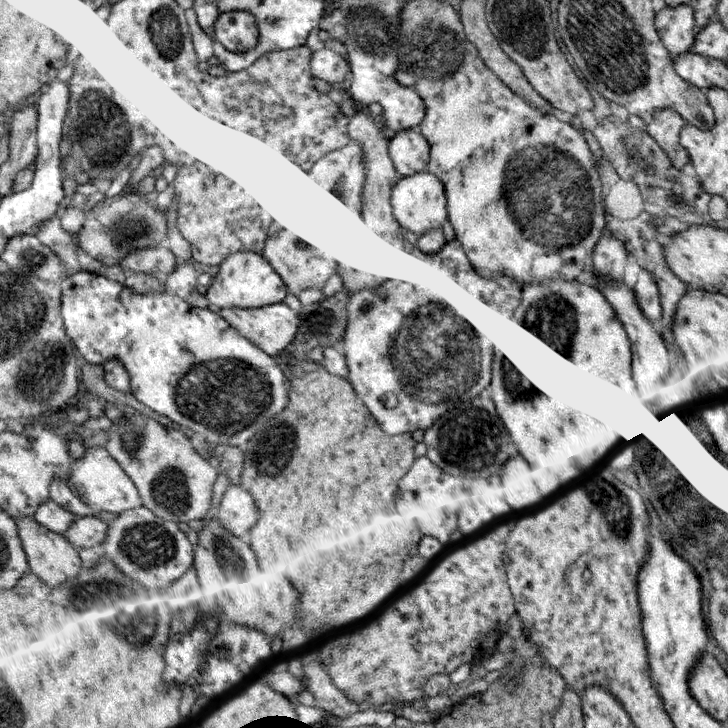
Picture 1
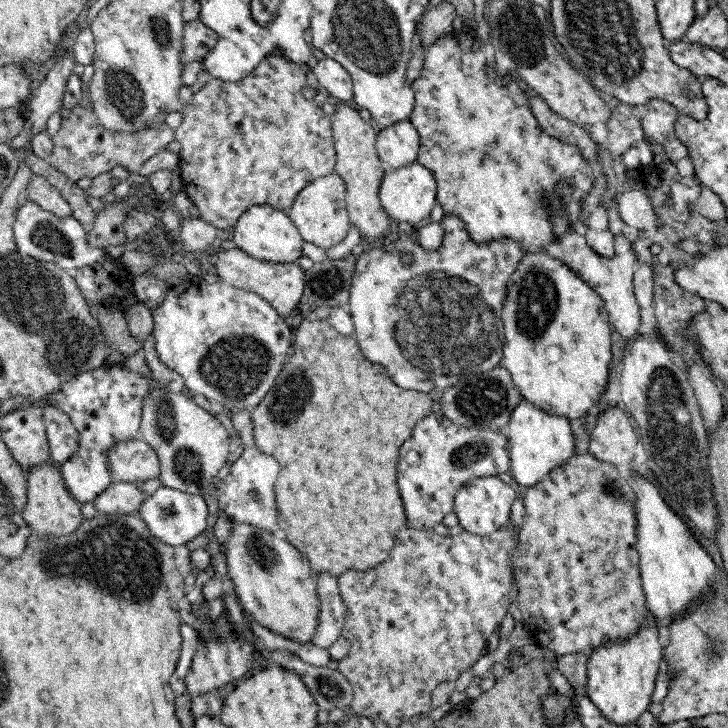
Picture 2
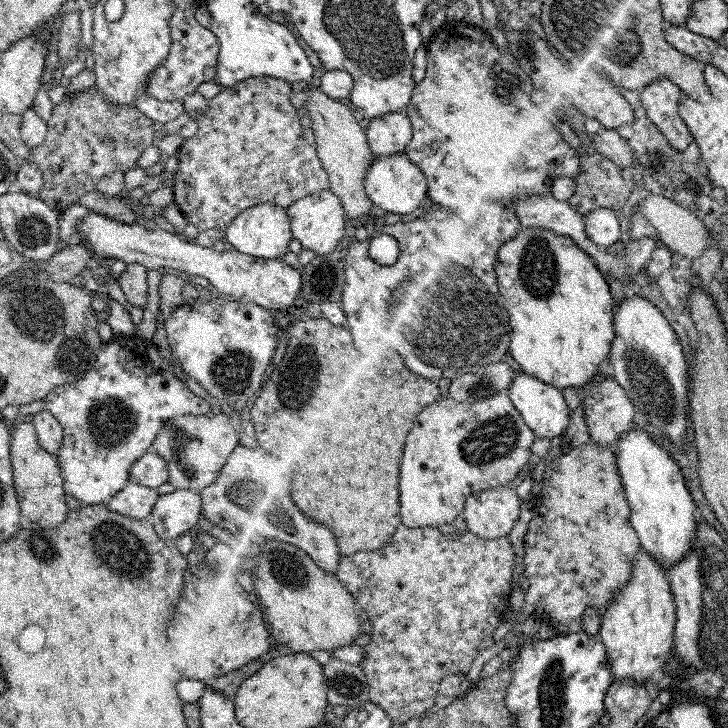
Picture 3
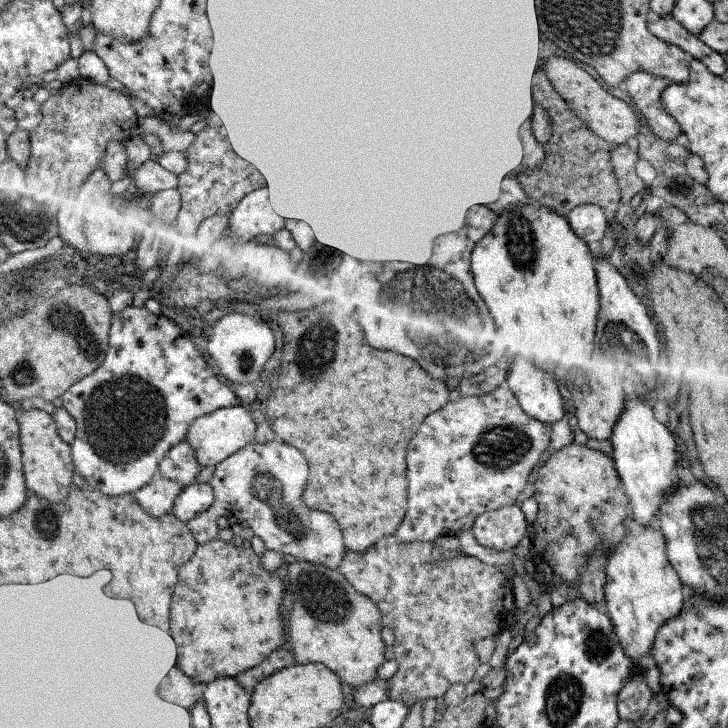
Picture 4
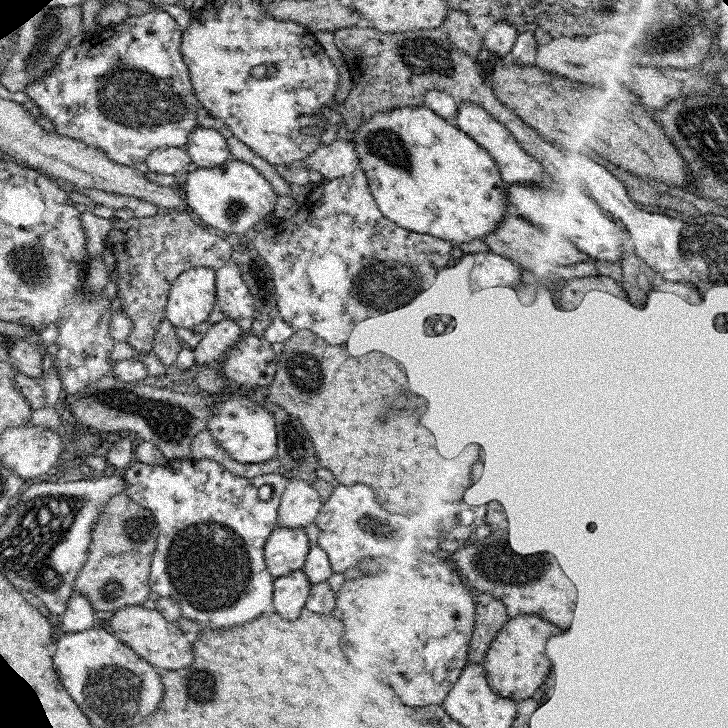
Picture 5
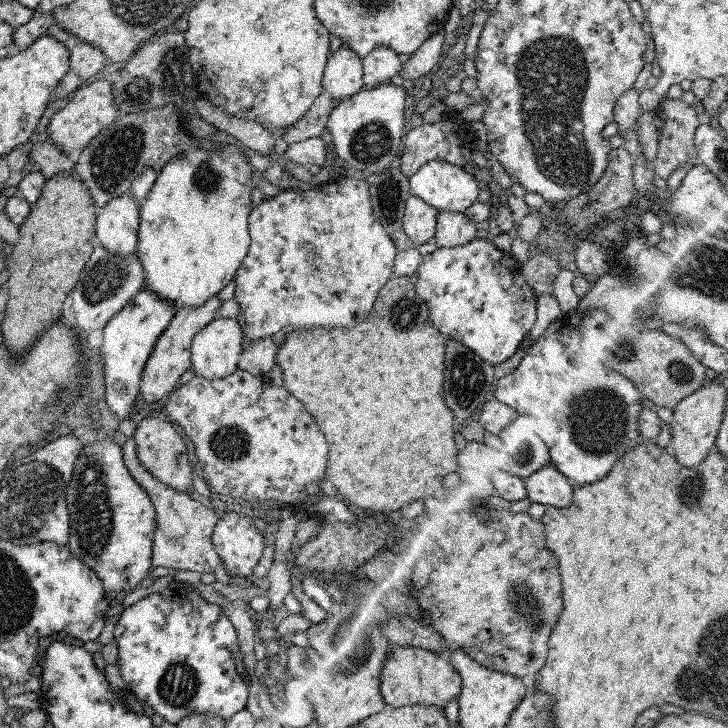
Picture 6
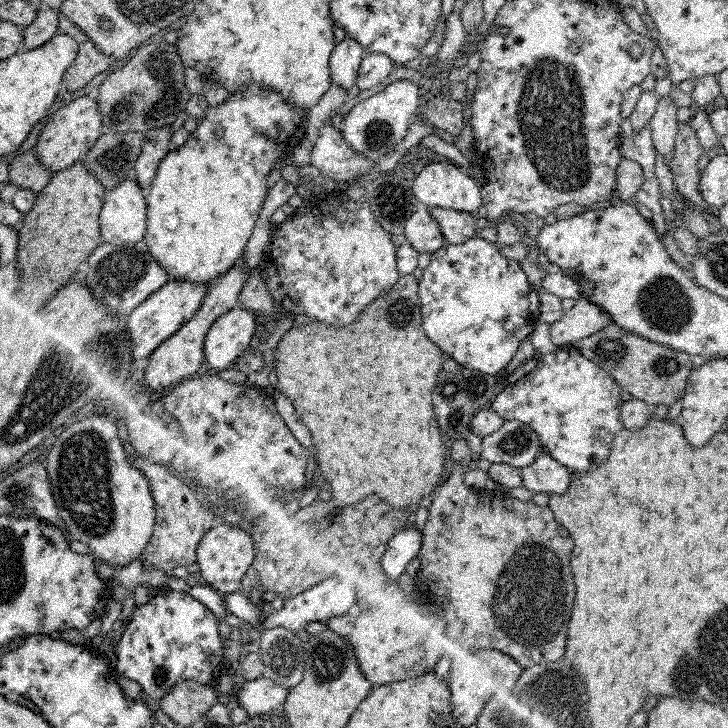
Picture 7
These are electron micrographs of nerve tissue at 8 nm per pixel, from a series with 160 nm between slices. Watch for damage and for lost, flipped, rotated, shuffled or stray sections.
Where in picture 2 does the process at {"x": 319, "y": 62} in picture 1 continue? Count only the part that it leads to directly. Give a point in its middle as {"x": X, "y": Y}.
{"x": 332, "y": 76}

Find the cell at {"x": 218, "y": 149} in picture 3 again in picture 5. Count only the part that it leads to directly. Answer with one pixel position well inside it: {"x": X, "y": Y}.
{"x": 151, "y": 253}

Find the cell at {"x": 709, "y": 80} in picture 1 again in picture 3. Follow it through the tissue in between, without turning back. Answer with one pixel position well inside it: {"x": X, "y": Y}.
{"x": 707, "y": 52}

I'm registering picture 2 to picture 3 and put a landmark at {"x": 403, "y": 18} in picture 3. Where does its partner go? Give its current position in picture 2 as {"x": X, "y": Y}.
{"x": 407, "y": 12}

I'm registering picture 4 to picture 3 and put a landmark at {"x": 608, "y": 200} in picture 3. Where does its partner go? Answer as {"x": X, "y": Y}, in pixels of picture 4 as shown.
{"x": 596, "y": 204}

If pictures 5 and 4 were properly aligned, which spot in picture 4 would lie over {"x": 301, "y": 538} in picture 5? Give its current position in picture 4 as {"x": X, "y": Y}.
{"x": 217, "y": 456}

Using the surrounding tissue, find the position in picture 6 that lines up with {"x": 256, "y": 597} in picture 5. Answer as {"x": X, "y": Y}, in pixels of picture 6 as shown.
{"x": 586, "y": 476}

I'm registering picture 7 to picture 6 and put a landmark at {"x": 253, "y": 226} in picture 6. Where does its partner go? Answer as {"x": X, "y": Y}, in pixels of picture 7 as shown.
{"x": 254, "y": 237}

